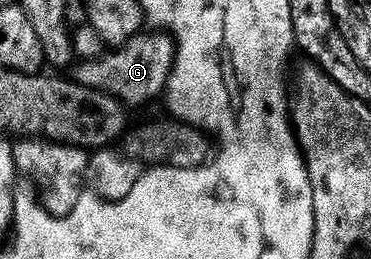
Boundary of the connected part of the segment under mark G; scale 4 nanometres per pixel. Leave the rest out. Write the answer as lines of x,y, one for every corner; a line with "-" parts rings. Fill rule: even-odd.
139,32
126,43
104,52
99,58
79,61
72,71
74,81
93,90
99,90
117,98
127,107
133,108
149,98
154,98
166,89
166,81
174,63
174,39
166,32

